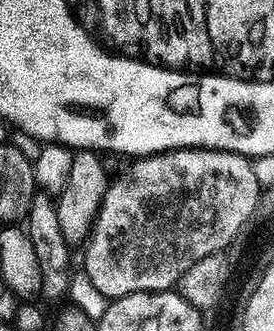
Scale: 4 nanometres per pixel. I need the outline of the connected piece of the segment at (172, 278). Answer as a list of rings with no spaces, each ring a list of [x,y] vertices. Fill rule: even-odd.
[[[195,147],[192,149],[169,149],[167,153],[152,153],[149,157],[140,157],[129,162],[131,165],[119,175],[118,178],[111,180],[106,186],[104,197],[99,203],[98,212],[95,214],[90,224],[90,231],[84,238],[86,250],[82,253],[81,272],[90,280],[92,288],[105,299],[123,297],[133,293],[165,293],[173,290],[178,284],[177,275],[186,269],[192,261],[202,257],[203,253],[208,253],[216,249],[223,242],[230,239],[230,236],[238,225],[242,224],[243,217],[250,212],[251,205],[254,205],[255,184],[254,184],[254,165],[251,158],[242,157],[238,153],[229,153],[223,149],[203,149]]]

